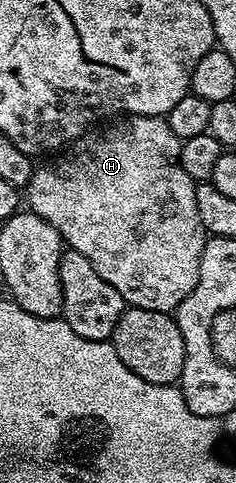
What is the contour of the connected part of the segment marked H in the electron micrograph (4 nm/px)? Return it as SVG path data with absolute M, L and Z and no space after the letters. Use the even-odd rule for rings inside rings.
M125 115L112 123L102 124L96 131L90 131L85 136L77 138L76 141L72 142L68 152L61 155L66 155L66 157L61 157L54 163L53 177L34 175L23 189L23 197L27 202L28 212L47 219L47 223L51 223L51 227L55 227L55 231L59 231L62 242L68 248L79 251L79 255L87 255L87 259L91 259L91 267L95 267L95 271L99 271L99 275L103 275L103 279L107 279L107 283L111 283L111 287L115 287L115 291L119 291L119 295L125 301L126 306L135 309L172 314L181 306L183 299L187 299L187 295L191 295L191 291L195 291L199 279L199 263L203 255L207 234L199 219L199 207L195 207L197 185L187 175L187 171L183 171L181 166L181 142L175 135L175 131L171 131L169 122L165 117L148 117L147 115L131 117Z

